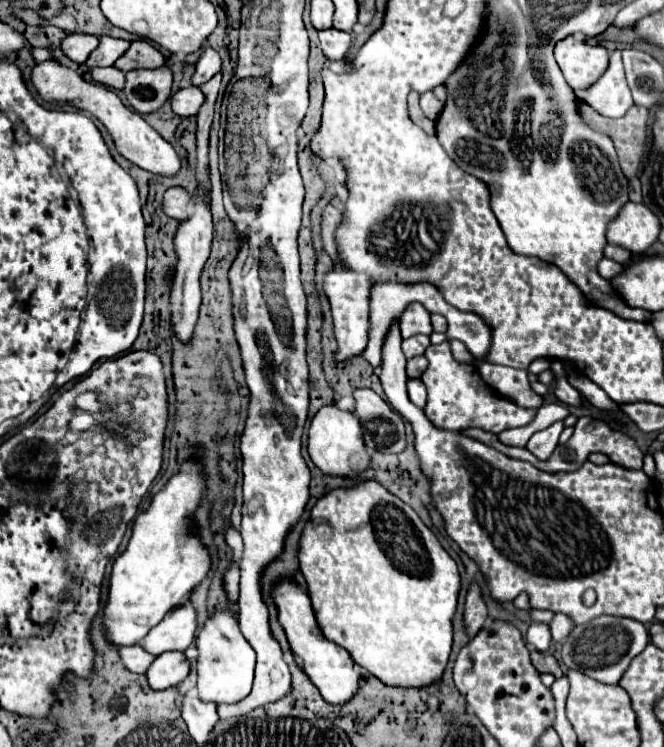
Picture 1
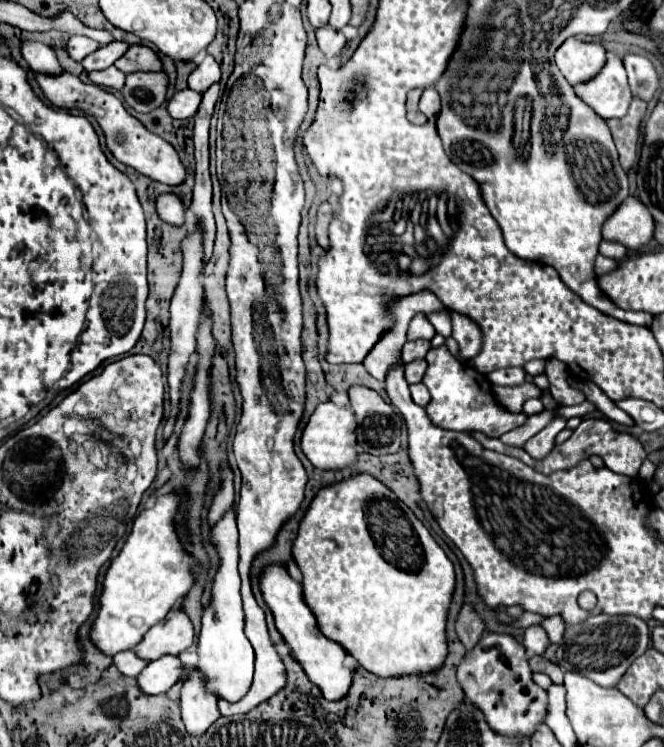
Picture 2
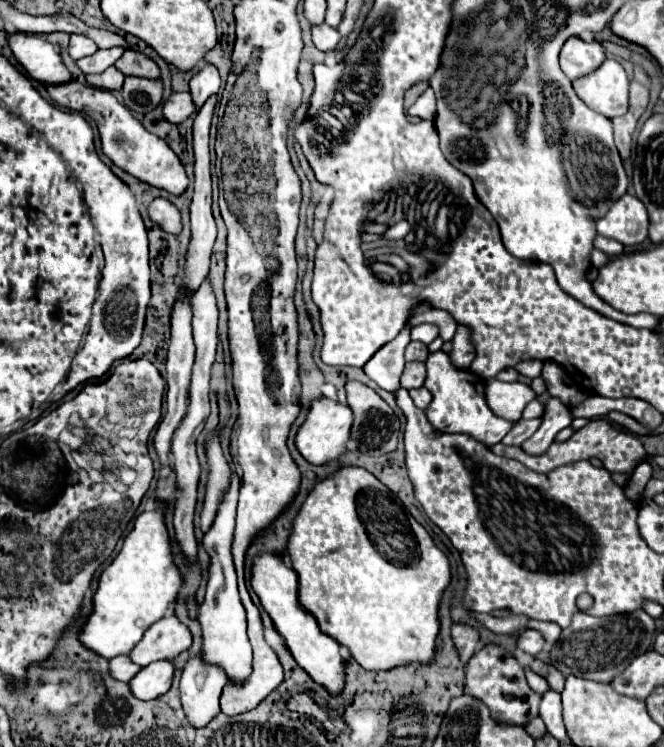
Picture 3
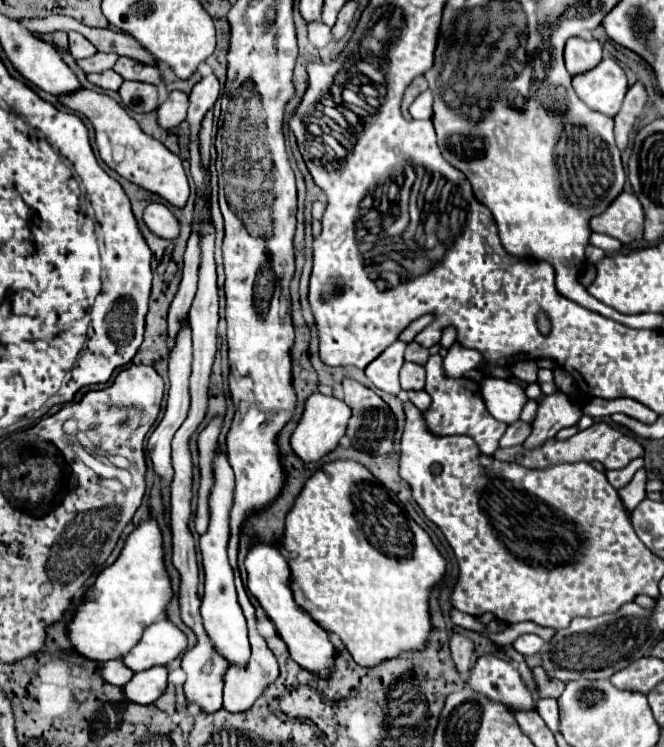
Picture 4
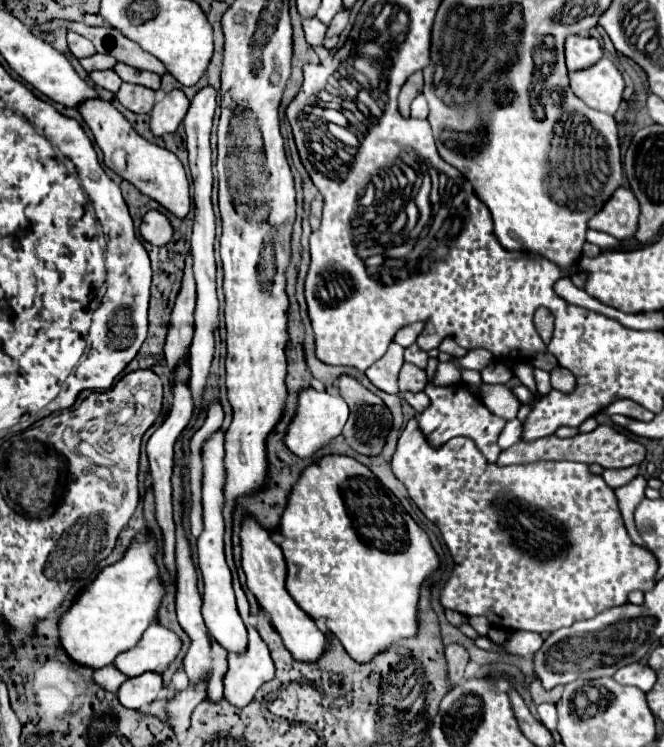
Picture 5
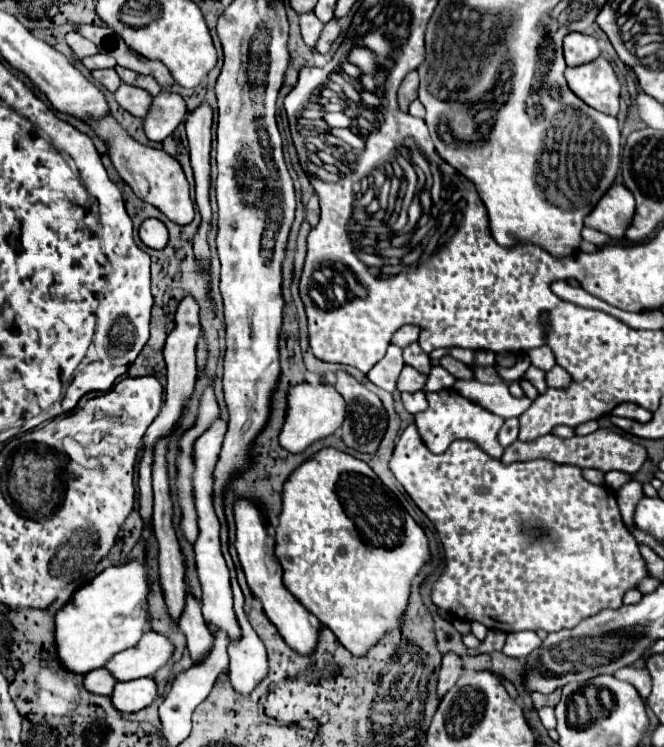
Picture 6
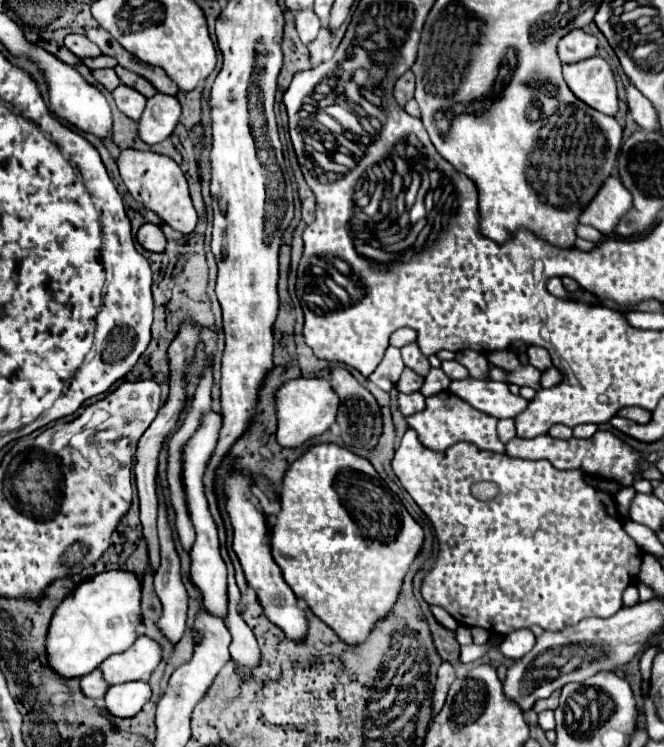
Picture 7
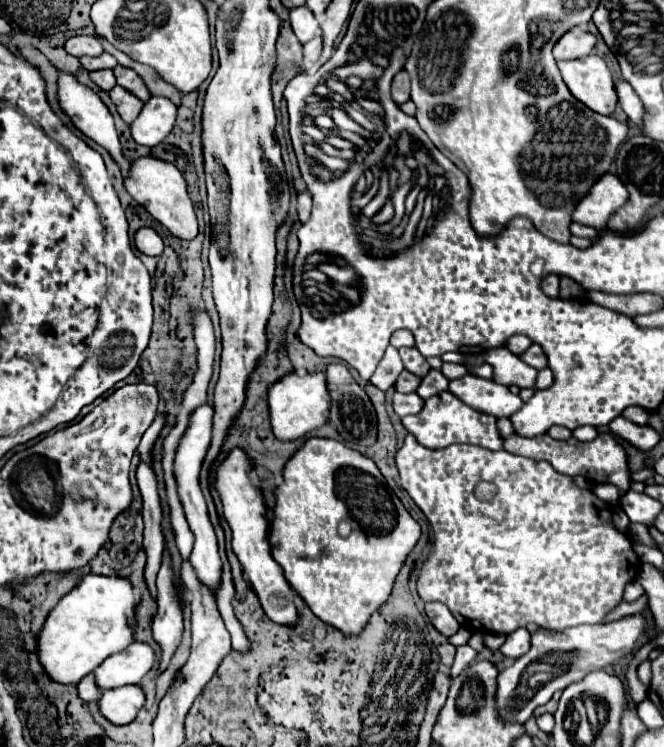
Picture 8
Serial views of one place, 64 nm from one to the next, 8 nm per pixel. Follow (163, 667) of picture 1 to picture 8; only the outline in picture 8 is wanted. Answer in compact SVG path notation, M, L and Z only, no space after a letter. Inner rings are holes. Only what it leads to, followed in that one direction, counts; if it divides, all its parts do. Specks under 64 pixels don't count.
M138 684L114 688L114 690L102 692L100 710L114 724L128 724L136 718L138 710L144 706L144 700L146 700L146 694Z

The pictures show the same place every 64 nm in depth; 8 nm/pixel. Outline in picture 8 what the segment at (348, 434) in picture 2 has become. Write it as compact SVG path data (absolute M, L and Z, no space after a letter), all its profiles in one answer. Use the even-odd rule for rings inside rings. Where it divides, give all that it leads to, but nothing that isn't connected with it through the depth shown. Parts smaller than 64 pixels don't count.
M322 372L298 376L290 374L280 378L268 390L268 406L272 416L272 430L280 442L292 442L308 436L312 430L328 424L328 406L332 398L328 396L326 376Z

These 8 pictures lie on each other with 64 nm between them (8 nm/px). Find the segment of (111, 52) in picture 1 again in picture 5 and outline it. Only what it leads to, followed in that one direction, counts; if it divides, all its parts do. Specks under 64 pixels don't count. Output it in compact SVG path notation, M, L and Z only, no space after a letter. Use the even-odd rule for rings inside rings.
M94 54L94 56L90 56L90 58L82 58L80 64L82 64L82 68L84 68L86 72L92 72L92 70L108 70L108 68L114 68L116 58L104 56L104 54Z

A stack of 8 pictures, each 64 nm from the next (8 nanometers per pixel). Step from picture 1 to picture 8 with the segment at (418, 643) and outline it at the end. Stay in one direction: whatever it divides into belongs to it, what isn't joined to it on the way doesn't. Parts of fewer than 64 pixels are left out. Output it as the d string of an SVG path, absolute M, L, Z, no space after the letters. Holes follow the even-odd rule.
M310 438L286 462L284 482L276 488L276 510L270 528L272 556L282 566L288 584L304 598L308 608L322 622L346 636L360 634L372 612L388 602L396 576L420 536L420 524L402 506L376 464L360 452L346 448L342 442Z

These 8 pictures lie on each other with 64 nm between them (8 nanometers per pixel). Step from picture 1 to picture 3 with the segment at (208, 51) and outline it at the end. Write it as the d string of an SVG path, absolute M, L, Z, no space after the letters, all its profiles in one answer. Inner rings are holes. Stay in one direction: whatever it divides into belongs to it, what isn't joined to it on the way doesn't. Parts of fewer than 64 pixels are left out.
M206 62L206 66L190 80L190 94L192 94L192 100L196 102L196 110L206 102L210 94L218 90L220 90L220 74L214 64Z

